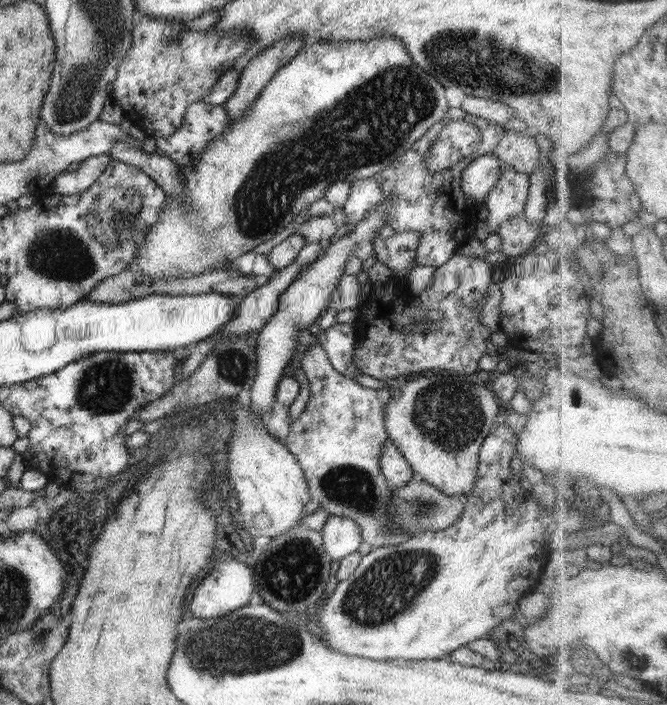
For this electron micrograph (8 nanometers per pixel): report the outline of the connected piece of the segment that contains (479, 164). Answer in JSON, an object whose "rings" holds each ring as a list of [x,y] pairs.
{"rings":[[[492,153],[475,158],[461,174],[460,188],[470,200],[484,205],[501,171],[501,160]]]}

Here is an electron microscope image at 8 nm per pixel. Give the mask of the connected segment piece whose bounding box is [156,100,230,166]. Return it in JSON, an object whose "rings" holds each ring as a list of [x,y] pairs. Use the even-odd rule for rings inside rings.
{"rings":[[[201,100],[186,109],[182,122],[173,135],[156,139],[156,150],[170,157],[177,166],[188,166],[208,148],[209,140],[220,136],[230,125],[222,105],[212,106]]]}

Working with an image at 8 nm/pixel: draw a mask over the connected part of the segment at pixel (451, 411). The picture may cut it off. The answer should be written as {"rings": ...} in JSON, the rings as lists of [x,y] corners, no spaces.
{"rings":[[[432,373],[418,375],[414,378],[404,382],[400,388],[397,388],[395,398],[391,397],[383,408],[383,423],[388,433],[389,439],[398,447],[398,450],[405,456],[407,463],[415,472],[414,478],[416,480],[425,480],[427,483],[433,484],[436,488],[442,489],[447,495],[466,495],[474,488],[474,481],[477,477],[479,467],[479,450],[482,446],[483,440],[490,432],[490,429],[496,423],[496,416],[500,410],[500,400],[497,394],[489,387],[488,384],[477,382],[473,378],[462,375],[452,376],[452,378],[445,379],[441,376],[436,376]]]}

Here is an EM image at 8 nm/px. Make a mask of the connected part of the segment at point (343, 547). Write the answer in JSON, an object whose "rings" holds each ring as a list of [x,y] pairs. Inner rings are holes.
{"rings":[[[330,515],[321,529],[324,550],[332,560],[342,560],[359,550],[363,543],[362,529],[346,516]]]}

